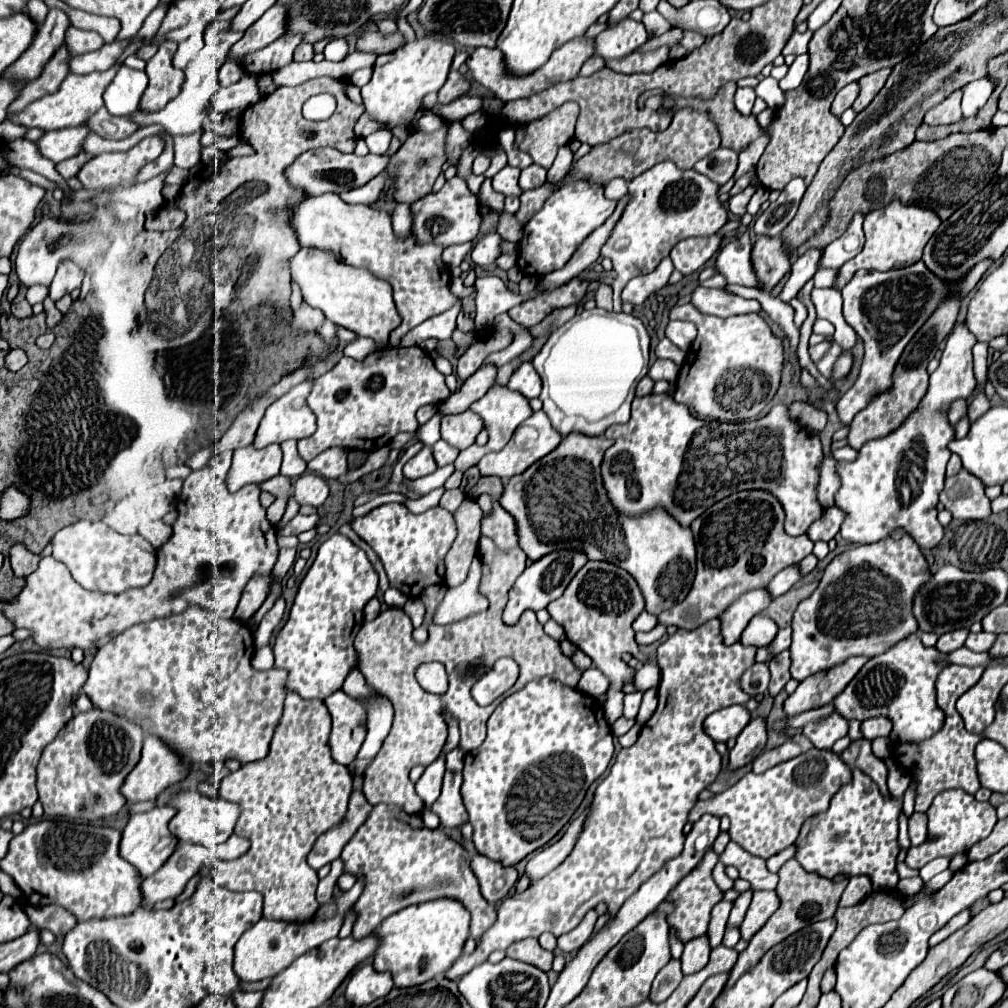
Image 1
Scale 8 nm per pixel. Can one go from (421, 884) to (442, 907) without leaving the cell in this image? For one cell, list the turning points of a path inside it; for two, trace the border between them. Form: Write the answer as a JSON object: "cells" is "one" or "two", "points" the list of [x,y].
{"cells":"two","points":[[375,932],[378,925],[383,923],[383,920],[411,904],[434,900],[438,897],[453,897],[460,900],[471,913],[470,936]]}

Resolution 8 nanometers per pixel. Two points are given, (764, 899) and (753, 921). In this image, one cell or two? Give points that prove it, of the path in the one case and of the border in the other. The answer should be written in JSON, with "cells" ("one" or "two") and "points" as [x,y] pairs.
{"cells":"one","points":[[755,909]]}

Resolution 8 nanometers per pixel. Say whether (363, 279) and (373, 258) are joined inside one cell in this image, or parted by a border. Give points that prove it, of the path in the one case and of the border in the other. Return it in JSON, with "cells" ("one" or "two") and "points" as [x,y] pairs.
{"cells":"two","points":[[318,248],[334,253],[345,264],[366,268],[377,278],[389,282],[393,287],[393,298],[396,308],[402,318]]}

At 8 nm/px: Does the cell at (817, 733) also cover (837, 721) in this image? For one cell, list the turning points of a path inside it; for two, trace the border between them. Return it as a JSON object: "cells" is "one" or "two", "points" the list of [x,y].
{"cells":"one","points":[[831,721]]}

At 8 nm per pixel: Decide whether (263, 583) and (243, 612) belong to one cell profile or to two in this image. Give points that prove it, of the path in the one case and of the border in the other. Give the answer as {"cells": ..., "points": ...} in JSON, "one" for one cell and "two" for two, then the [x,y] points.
{"cells":"one","points":[[255,598]]}

